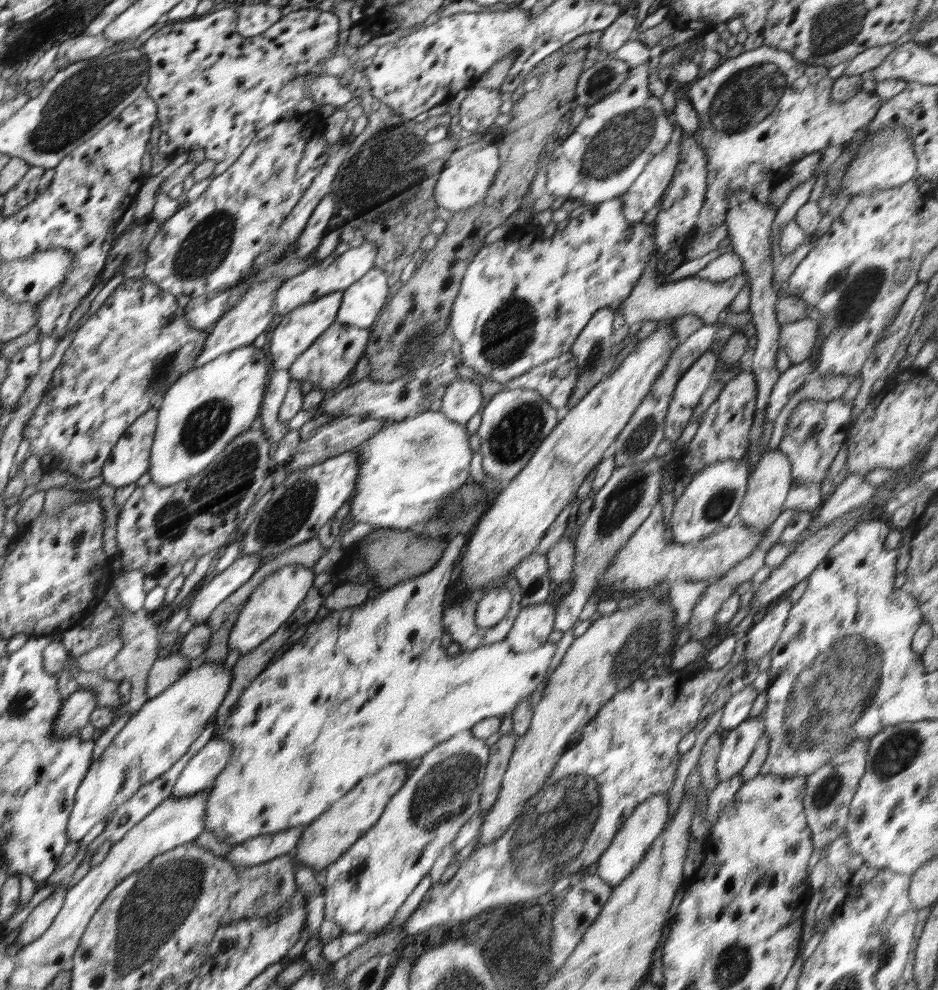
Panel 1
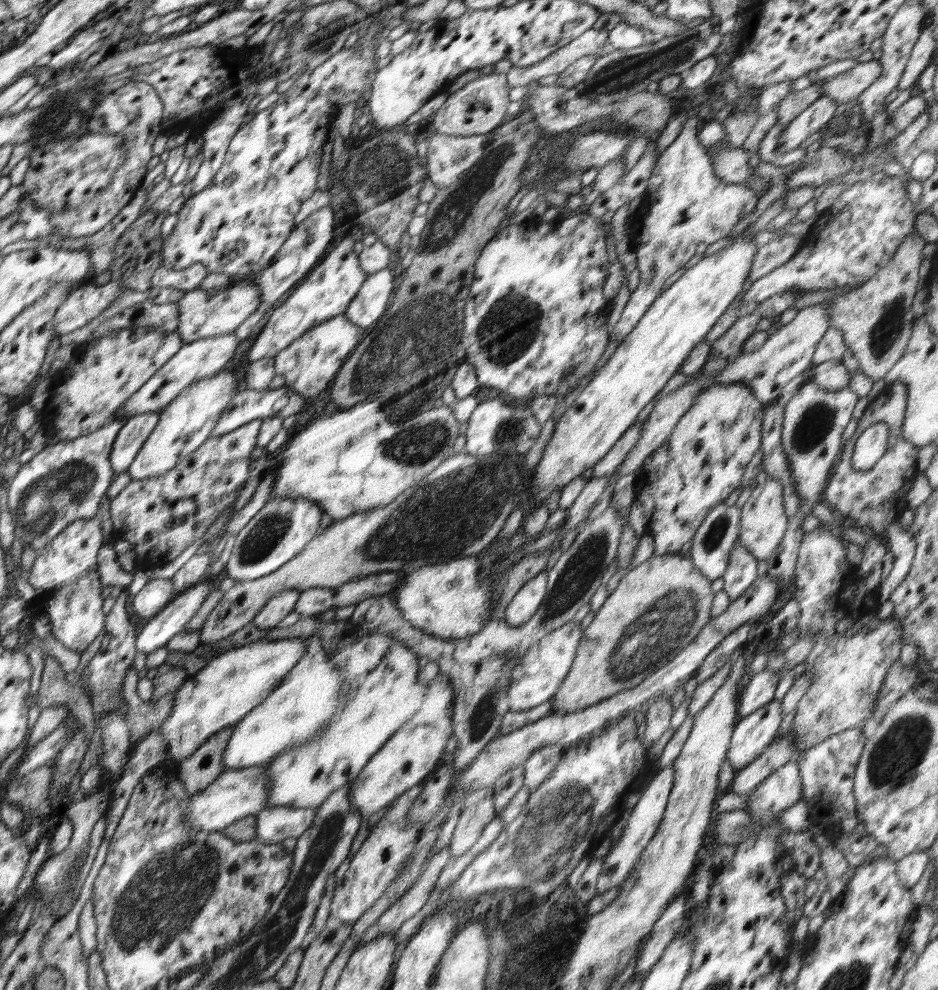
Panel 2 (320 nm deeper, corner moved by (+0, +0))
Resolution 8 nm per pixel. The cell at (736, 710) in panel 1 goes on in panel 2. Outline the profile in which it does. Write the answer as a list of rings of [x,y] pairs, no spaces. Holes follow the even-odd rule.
[[[768,667],[763,671],[754,673],[737,700],[738,719],[758,711],[758,708],[762,708],[775,700],[774,691],[781,677],[782,673]]]

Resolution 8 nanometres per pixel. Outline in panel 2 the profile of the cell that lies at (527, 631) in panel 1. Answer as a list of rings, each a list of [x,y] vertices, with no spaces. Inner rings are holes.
[[[541,571],[516,593],[502,617],[512,627],[522,626],[538,611],[547,592],[547,571]]]

